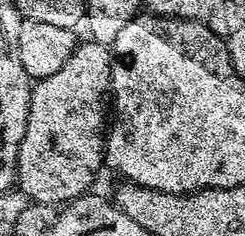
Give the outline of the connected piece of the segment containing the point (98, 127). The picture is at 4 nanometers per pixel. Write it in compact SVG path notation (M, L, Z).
M84 40L77 45L76 51L70 56L70 60L66 60L66 64L62 64L62 68L58 68L58 72L54 72L51 76L35 79L32 95L30 96L30 116L26 120L26 136L22 136L20 147L18 148L18 164L16 165L16 186L29 201L40 202L44 205L61 205L80 198L81 195L89 193L93 189L92 181L96 178L100 166L105 165L104 148L106 145L106 125L104 126L104 97L109 97L112 88L112 52L109 47L98 44L91 40Z

